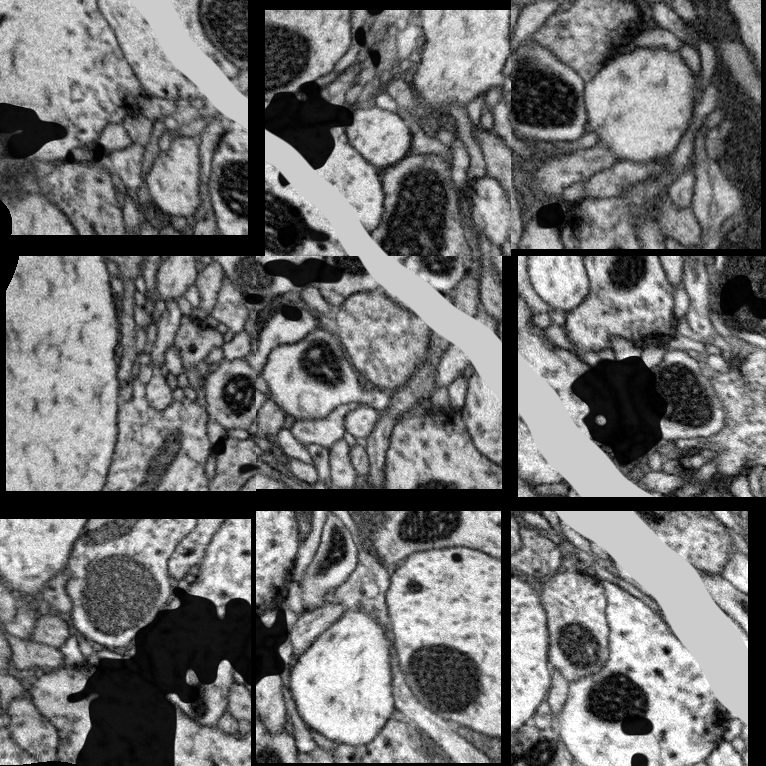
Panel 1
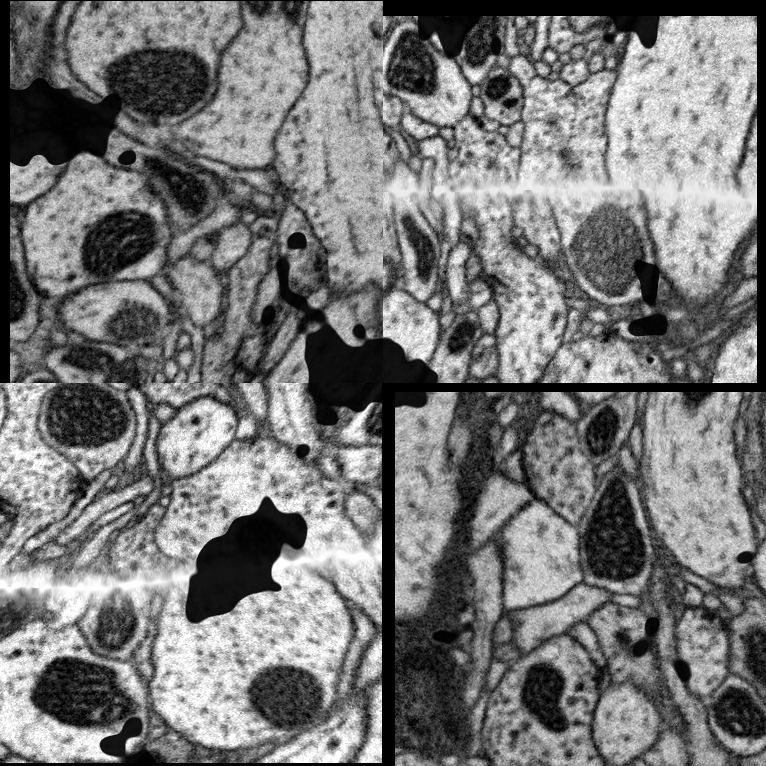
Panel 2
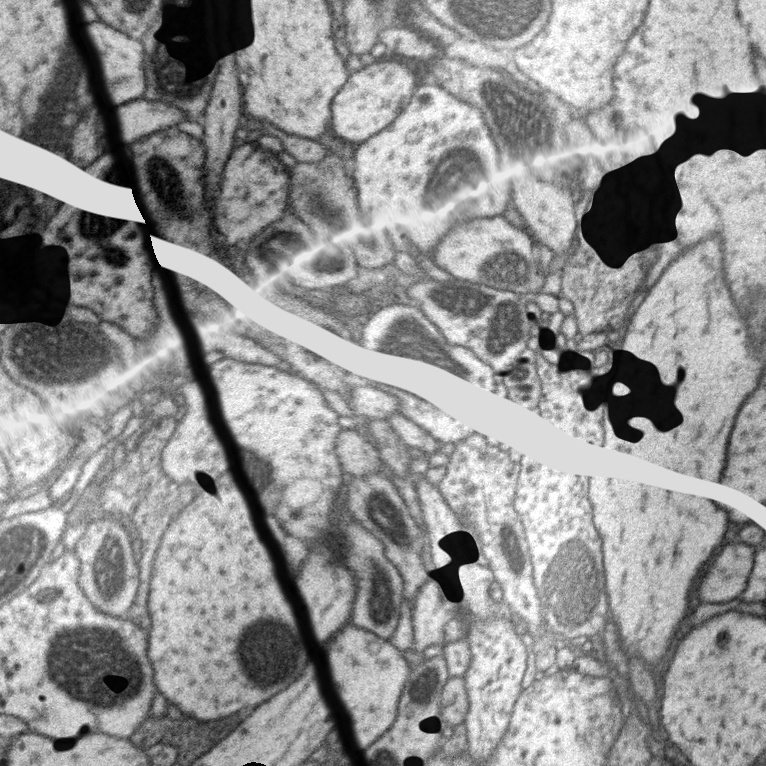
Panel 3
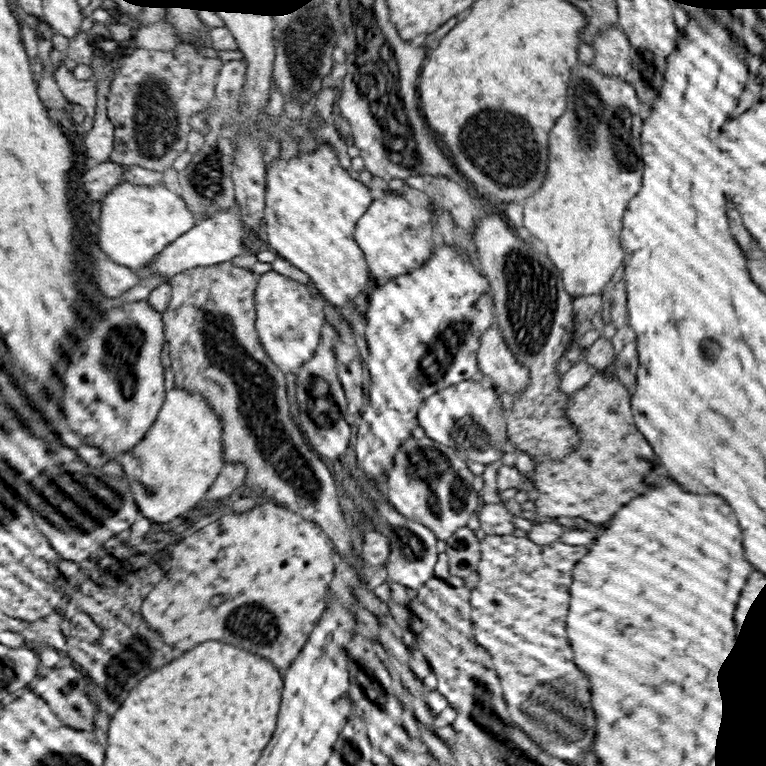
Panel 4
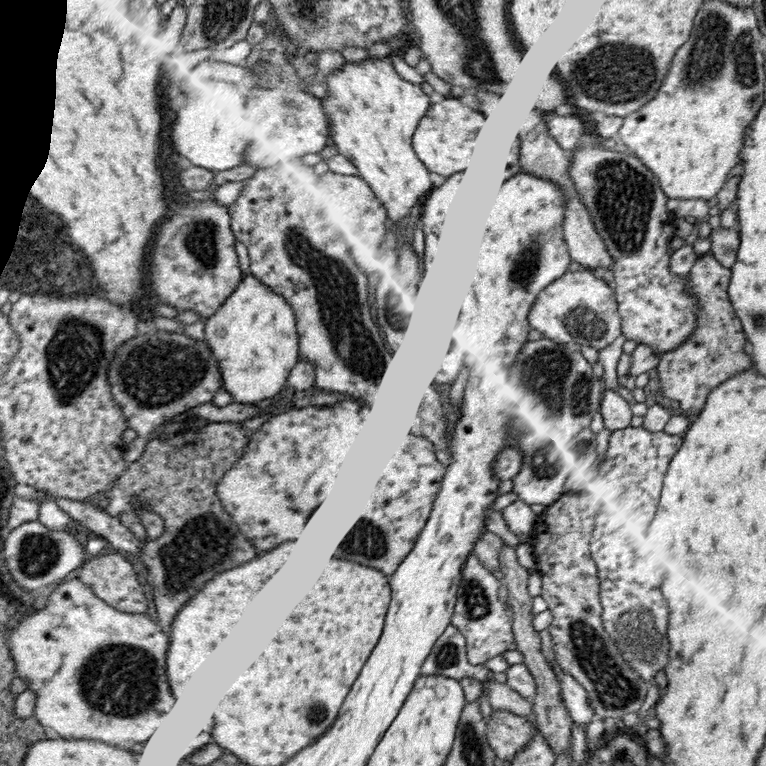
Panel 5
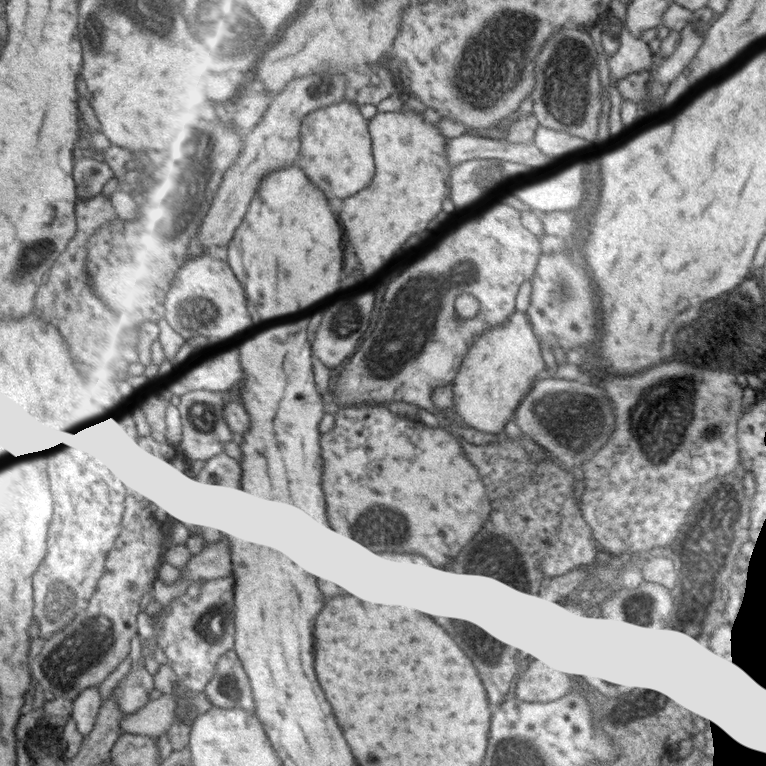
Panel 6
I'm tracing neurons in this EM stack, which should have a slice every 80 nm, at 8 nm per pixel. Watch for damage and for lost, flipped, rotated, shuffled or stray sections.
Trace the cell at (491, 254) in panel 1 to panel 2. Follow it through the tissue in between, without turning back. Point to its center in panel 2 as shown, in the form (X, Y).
(196, 434)

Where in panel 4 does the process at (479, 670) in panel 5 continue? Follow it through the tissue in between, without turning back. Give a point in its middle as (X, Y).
(351, 757)

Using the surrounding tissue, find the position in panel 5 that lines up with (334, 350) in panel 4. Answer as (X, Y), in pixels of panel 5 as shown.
(394, 244)

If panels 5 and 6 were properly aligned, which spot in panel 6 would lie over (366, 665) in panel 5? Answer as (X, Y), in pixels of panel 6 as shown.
(327, 701)

